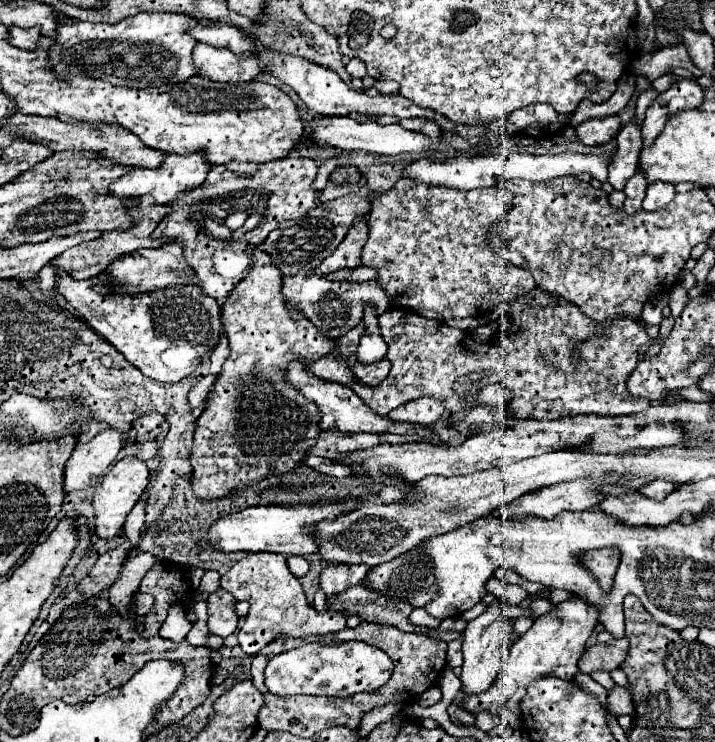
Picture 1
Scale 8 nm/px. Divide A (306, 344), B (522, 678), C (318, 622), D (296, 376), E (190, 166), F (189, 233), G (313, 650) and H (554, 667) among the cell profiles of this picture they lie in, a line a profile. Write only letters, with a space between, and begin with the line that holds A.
A
B H
C
D
E
F
G

